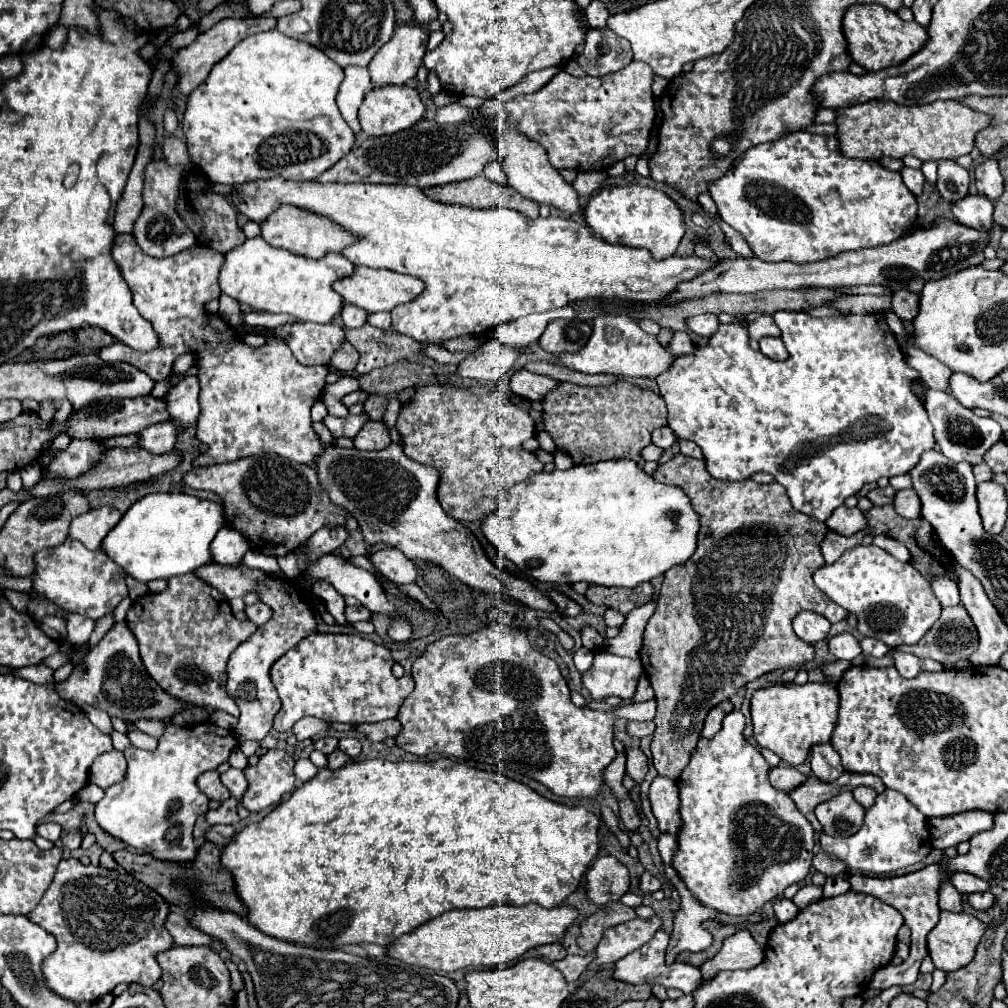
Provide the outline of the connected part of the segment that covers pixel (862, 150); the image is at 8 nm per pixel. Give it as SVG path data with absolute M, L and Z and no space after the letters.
M870 100L858 106L838 110L838 140L842 154L850 158L902 158L906 154L918 160L954 160L970 154L974 138L982 128L990 126L990 116L972 110L956 100L938 100L922 106L900 106L890 100Z

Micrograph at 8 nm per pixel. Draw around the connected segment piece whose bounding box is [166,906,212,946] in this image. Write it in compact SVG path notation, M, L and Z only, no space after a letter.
M170 906L170 918L166 918L166 930L170 932L176 946L206 946L212 938L196 928L192 928L180 908Z

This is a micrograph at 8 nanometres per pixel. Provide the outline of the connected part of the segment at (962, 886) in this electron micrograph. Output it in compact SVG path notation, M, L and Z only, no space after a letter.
M954 872L950 882L954 884L954 888L960 892L960 894L970 894L970 892L986 892L990 890L990 884L976 878L976 876L970 876L966 872Z

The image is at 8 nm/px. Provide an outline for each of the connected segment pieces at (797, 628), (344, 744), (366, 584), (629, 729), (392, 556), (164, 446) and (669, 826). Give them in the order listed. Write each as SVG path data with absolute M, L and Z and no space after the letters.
M810 610L796 614L796 618L792 620L792 626L794 626L794 632L808 644L816 644L828 638L828 632L830 632L830 622L822 614L816 614Z
M340 738L340 750L346 752L350 758L356 758L360 754L360 742L356 738Z
M326 554L320 560L310 562L308 566L310 568L304 574L308 582L328 580L340 594L358 598L360 604L372 612L394 612L394 604L388 600L382 584L368 570L358 568L334 554Z
M630 720L626 724L626 734L634 736L634 738L644 738L644 736L650 736L654 732L654 728L656 726L652 722L634 722L634 720Z
M384 548L378 550L376 554L370 556L370 560L374 562L374 566L392 582L396 582L398 586L406 586L406 584L414 584L418 578L418 570L414 560L406 558L400 550L396 548Z
M168 422L144 428L140 434L140 446L158 454L170 452L176 446L176 440L178 440L178 428L174 428L174 424Z
M656 776L650 786L650 802L652 802L652 812L658 818L660 830L678 834L678 830L680 830L680 796L678 796L676 782L670 778Z

